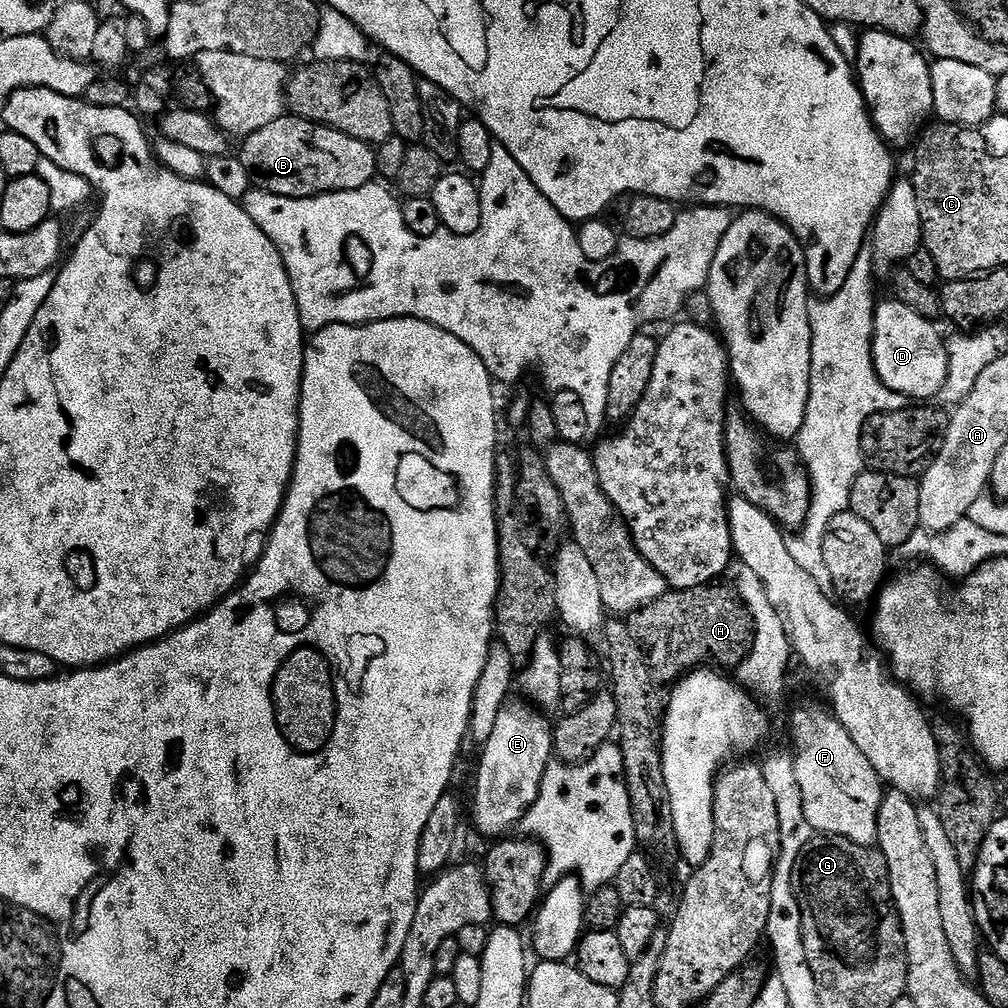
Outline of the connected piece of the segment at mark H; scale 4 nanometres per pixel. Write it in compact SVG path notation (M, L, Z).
M713 582L700 587L670 590L654 603L629 613L626 623L631 637L638 642L642 650L651 678L658 686L673 685L691 671L713 668L716 670L734 670L740 666L750 651L753 640L754 620L747 615L744 601L731 585Z

